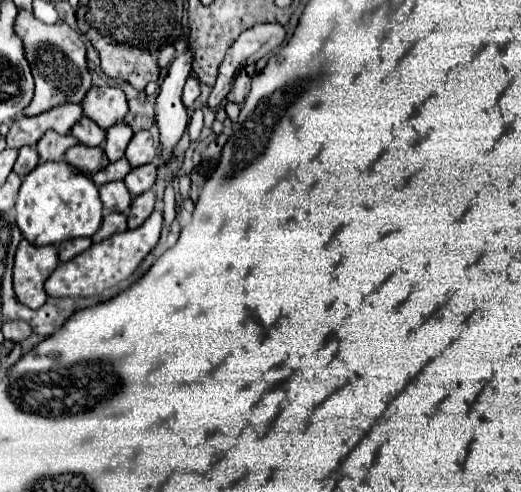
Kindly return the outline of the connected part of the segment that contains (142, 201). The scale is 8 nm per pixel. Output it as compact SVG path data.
M144 192L140 196L136 196L132 200L132 206L130 206L130 212L128 212L128 228L134 230L138 226L142 226L142 222L152 214L154 210L154 202L156 202L156 196L154 192Z

